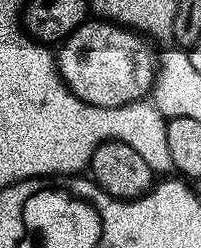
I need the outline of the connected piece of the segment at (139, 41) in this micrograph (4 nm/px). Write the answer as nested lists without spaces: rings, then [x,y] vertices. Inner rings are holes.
[[[107,20],[83,22],[69,38],[59,43],[58,77],[78,100],[98,108],[118,108],[147,99],[158,77],[158,62],[154,54],[152,58],[148,45],[145,35],[129,27]]]

